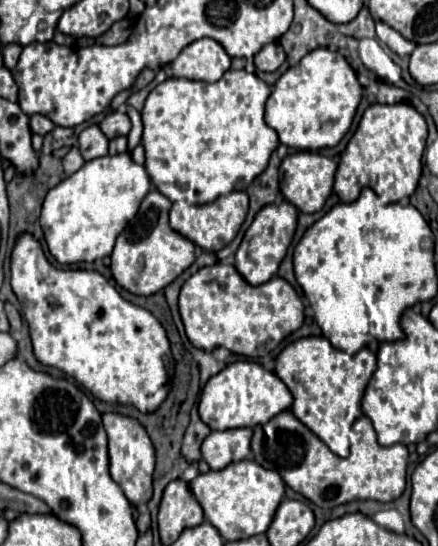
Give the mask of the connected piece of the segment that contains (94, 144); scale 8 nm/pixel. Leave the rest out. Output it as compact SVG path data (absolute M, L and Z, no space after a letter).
M92 124L80 132L78 146L80 146L84 160L94 160L94 158L108 154L108 138L96 124Z

